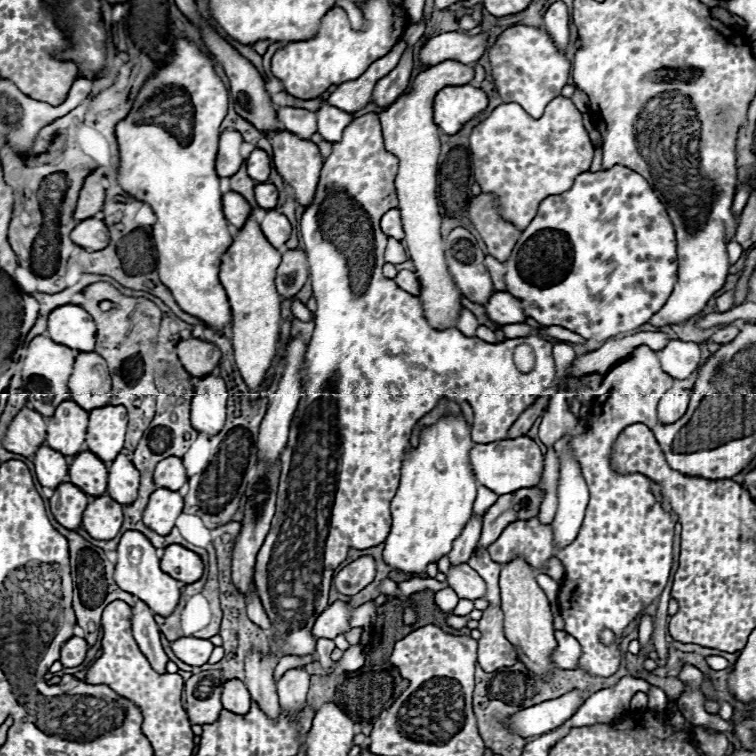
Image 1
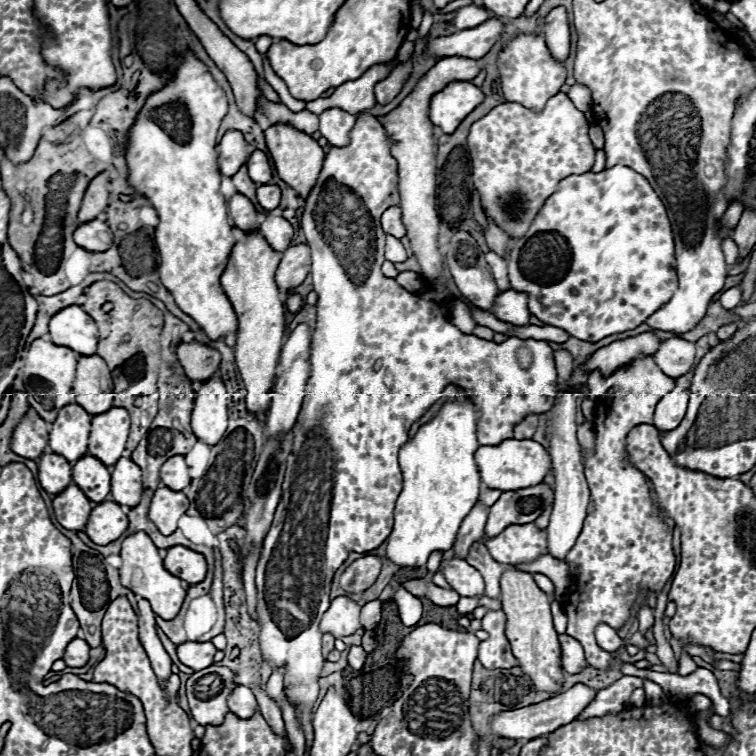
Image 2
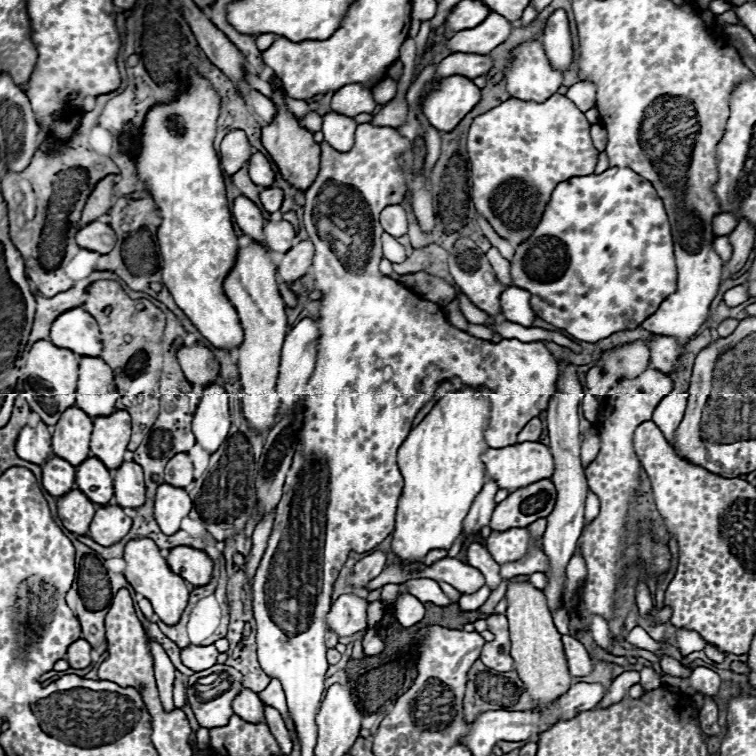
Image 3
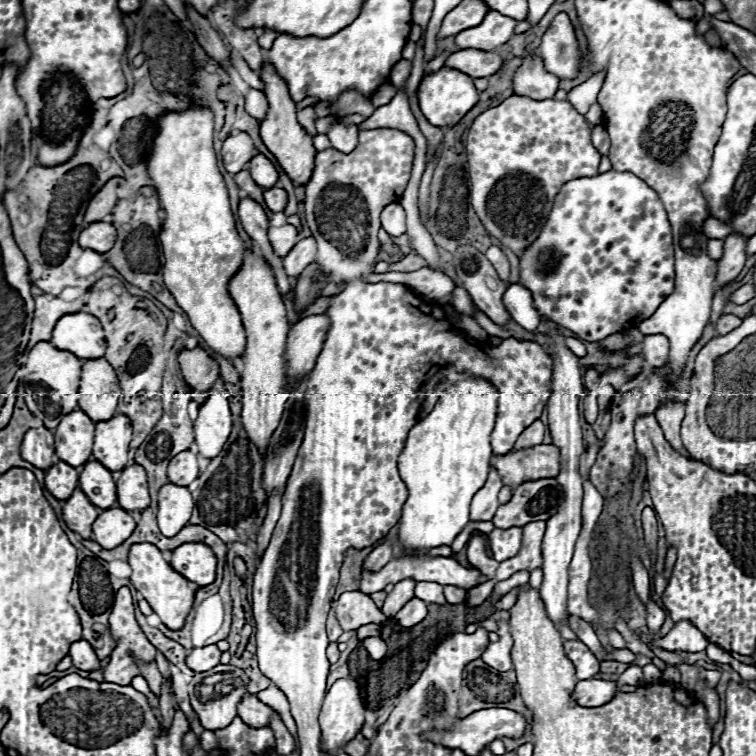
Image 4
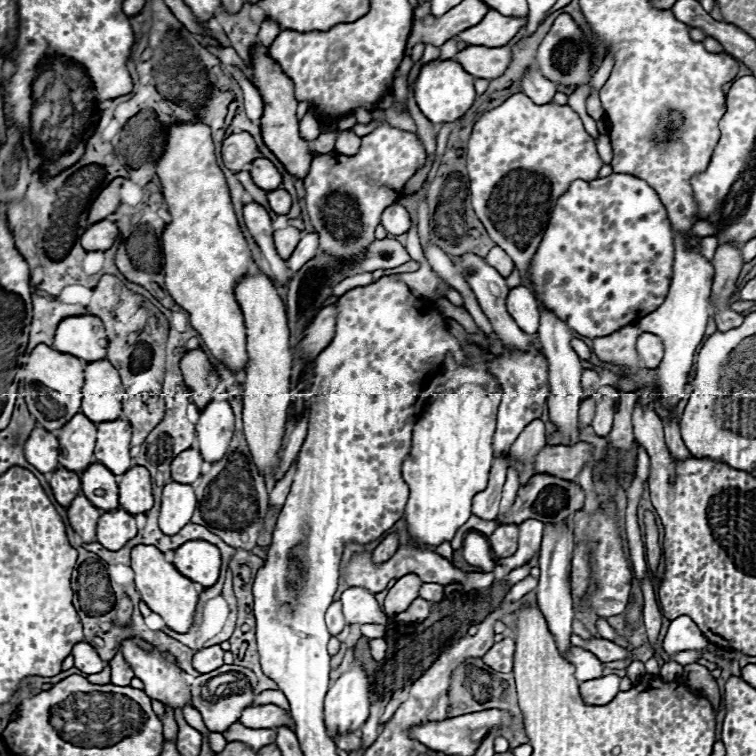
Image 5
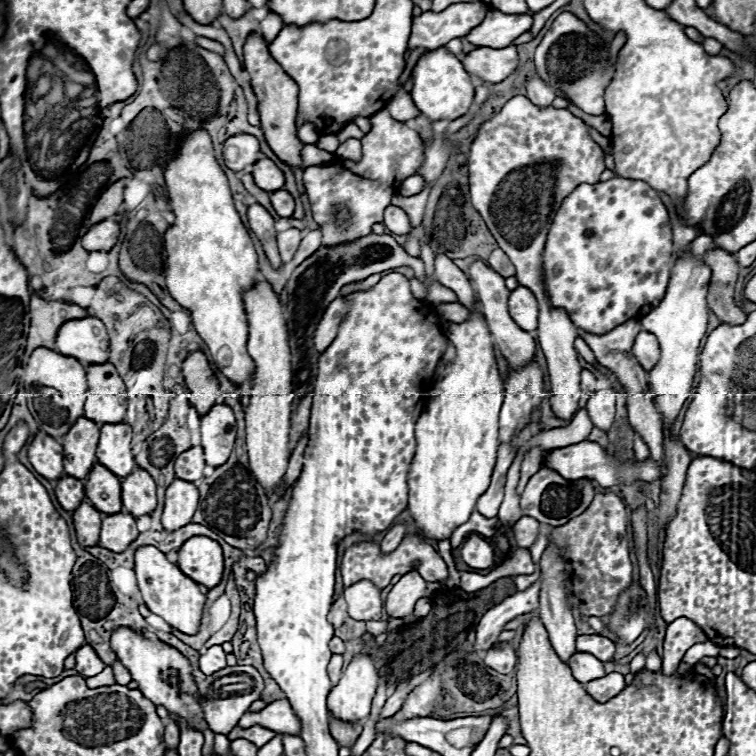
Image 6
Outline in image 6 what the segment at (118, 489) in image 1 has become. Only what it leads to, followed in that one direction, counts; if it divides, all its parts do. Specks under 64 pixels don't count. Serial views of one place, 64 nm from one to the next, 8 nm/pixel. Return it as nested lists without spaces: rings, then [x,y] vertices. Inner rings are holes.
[[[136,470],[122,478],[122,504],[134,518],[152,514],[156,508],[156,484],[146,470]]]

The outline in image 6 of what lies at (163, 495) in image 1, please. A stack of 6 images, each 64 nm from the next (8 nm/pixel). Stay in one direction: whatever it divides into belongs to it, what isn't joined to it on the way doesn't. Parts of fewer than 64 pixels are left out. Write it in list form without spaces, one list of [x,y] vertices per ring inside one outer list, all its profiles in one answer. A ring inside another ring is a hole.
[[[174,478],[166,490],[166,506],[162,514],[162,524],[166,530],[178,530],[192,522],[198,508],[200,492],[192,482]]]

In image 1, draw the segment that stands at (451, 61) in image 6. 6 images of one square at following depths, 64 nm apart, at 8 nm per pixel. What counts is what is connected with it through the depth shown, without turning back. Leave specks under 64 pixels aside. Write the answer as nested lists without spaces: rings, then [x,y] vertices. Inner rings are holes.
[[[470,84],[446,86],[434,98],[434,122],[444,134],[456,134],[464,122],[488,106],[488,98],[480,88]]]

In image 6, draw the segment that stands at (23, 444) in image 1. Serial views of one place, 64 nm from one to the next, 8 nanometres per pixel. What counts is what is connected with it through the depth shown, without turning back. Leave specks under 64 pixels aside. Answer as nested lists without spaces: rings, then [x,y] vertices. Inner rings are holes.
[[[40,436],[32,440],[28,448],[28,458],[34,466],[34,470],[48,478],[48,480],[58,480],[64,474],[64,448],[60,442],[56,442],[50,436]]]

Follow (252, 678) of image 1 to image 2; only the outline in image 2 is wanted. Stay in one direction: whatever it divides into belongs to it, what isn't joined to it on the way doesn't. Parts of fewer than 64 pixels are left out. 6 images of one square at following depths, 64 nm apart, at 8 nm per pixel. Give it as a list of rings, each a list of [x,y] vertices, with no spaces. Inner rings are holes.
[[[256,686],[256,688],[252,688],[252,690],[254,690],[254,694],[256,694],[256,700],[258,700],[258,706],[260,706],[260,714],[264,716],[264,720],[268,720],[270,728],[272,728],[276,734],[286,736],[282,712],[280,712],[280,708],[276,706],[276,702],[266,696],[264,686]]]

